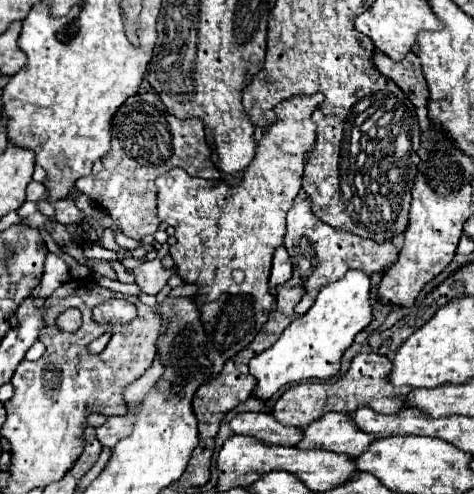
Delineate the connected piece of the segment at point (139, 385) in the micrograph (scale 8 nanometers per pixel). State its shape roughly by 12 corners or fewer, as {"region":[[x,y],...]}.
{"region":[[155,358],[153,366],[125,390],[131,406],[159,380],[163,364]]}

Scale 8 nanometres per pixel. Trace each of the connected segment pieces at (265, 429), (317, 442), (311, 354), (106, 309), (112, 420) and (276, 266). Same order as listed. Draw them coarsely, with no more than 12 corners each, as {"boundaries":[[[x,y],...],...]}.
{"boundaries":[[[265,412],[237,414],[235,434],[295,446],[301,428],[283,426]],[[327,412],[303,428],[297,448],[357,458],[371,434],[349,414]],[[363,270],[321,288],[249,362],[253,394],[329,380],[373,320]],[[119,298],[93,308],[97,324],[129,324],[137,308]],[[108,417],[97,438],[113,448],[115,440],[131,434],[131,418]],[[283,246],[275,250],[269,286],[291,278],[291,260]]]}

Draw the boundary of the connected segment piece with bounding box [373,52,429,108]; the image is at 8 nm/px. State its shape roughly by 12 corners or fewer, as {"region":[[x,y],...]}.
{"region":[[373,54],[373,64],[417,108],[427,106],[429,88],[419,56],[401,62]]}

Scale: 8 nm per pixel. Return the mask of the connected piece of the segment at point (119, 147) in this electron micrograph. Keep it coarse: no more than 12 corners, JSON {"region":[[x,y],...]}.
{"region":[[127,98],[75,188],[125,236],[159,228],[155,178],[217,180],[199,118]]}

